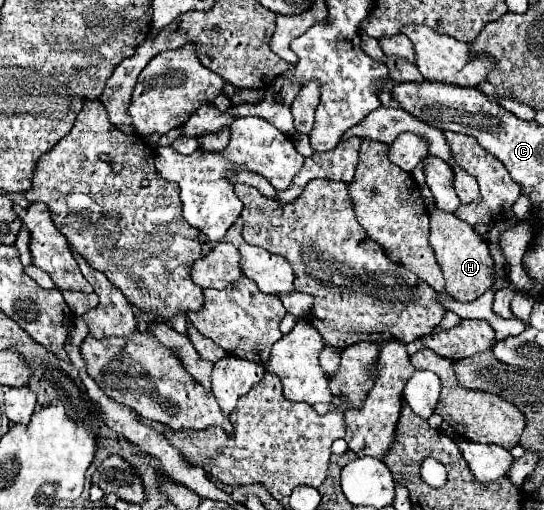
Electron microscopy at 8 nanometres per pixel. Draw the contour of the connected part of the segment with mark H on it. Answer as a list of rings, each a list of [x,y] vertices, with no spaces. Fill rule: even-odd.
[[[431,206],[429,218],[431,218],[429,246],[433,248],[437,264],[443,270],[447,294],[457,302],[465,302],[465,304],[477,300],[485,290],[491,288],[491,280],[495,280],[495,270],[493,270],[495,264],[491,260],[487,244],[483,244],[483,240],[479,240],[479,236],[471,232],[471,226],[459,220],[455,214],[449,214],[439,210],[437,206]]]

